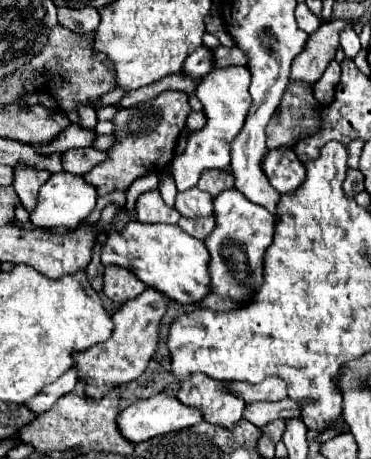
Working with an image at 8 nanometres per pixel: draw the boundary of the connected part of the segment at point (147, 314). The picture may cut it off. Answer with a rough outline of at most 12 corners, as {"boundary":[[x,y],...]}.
{"boundary":[[147,288],[115,312],[107,342],[73,354],[87,398],[133,382],[165,314]]}

